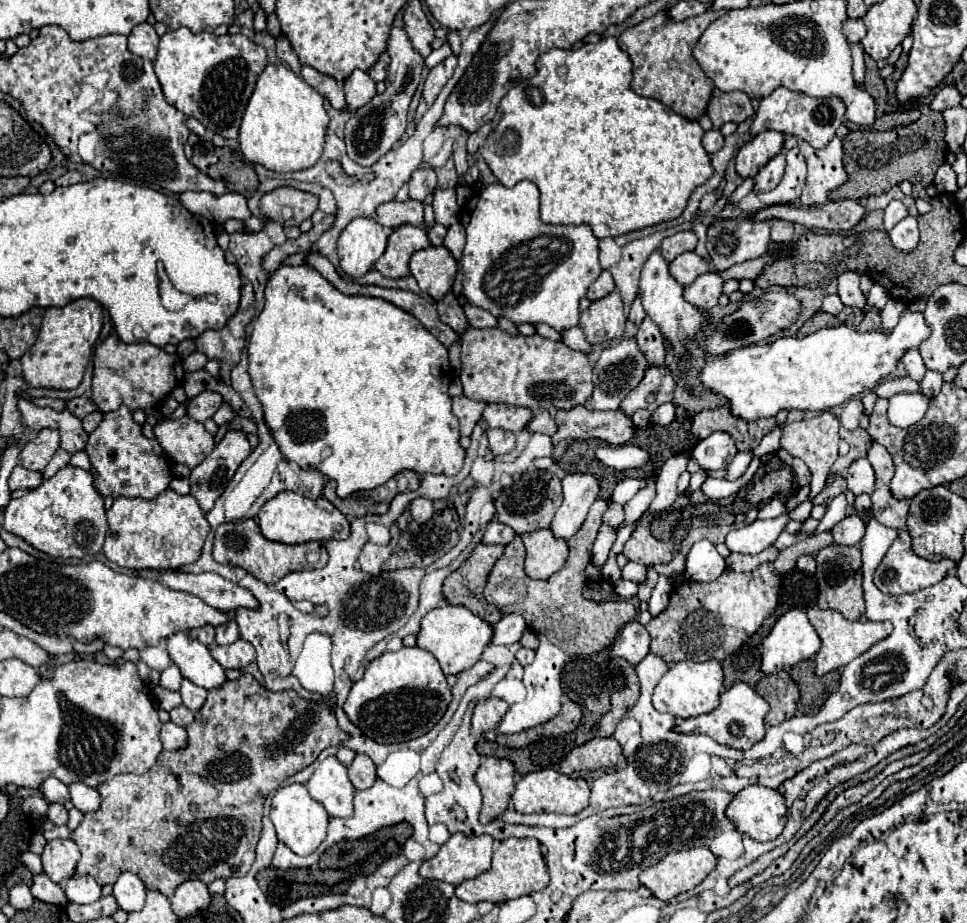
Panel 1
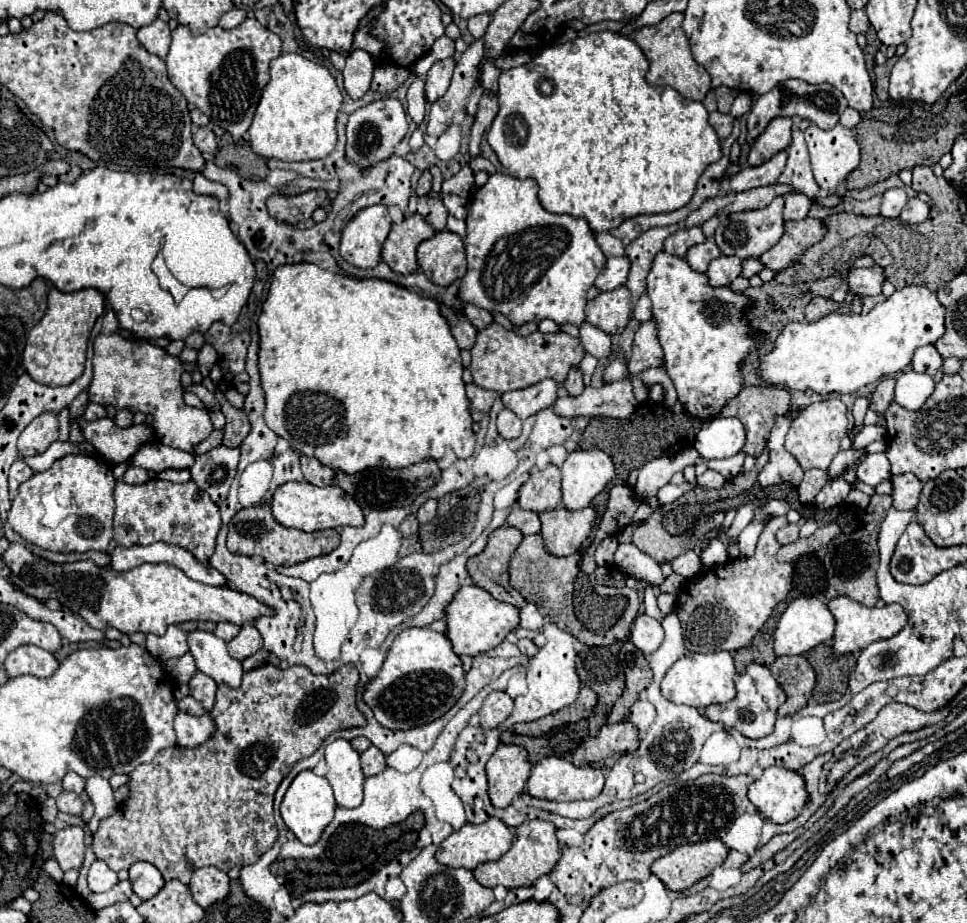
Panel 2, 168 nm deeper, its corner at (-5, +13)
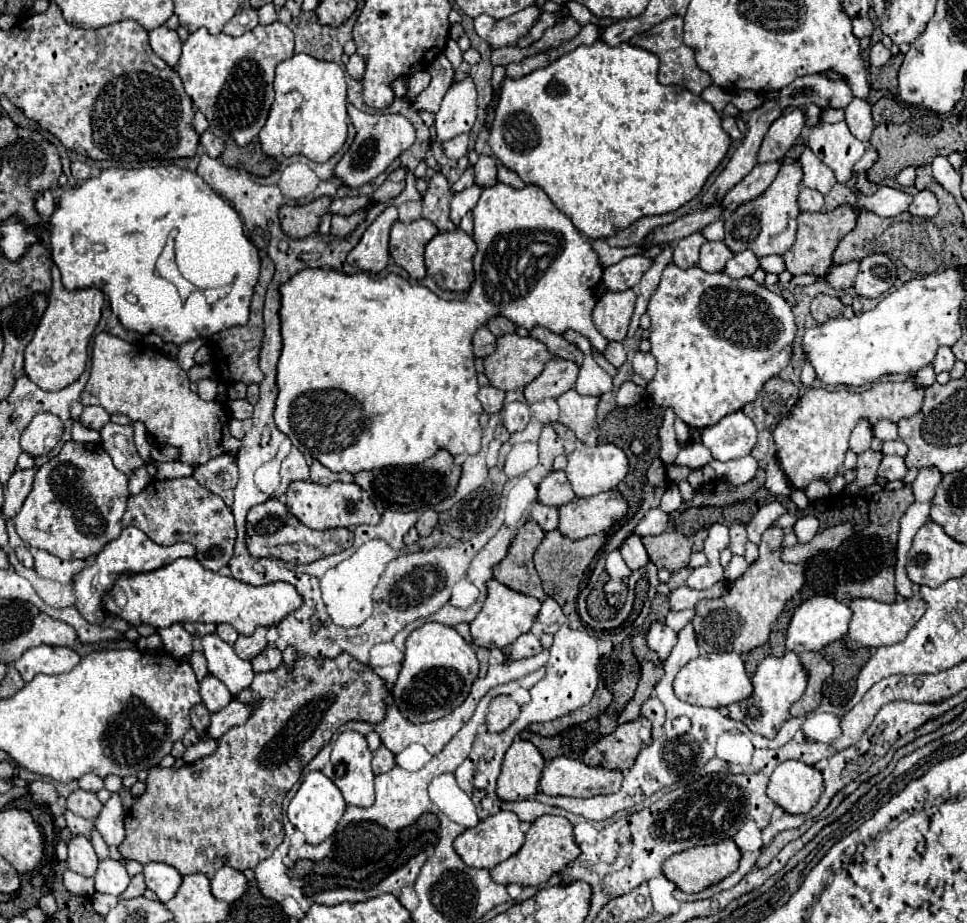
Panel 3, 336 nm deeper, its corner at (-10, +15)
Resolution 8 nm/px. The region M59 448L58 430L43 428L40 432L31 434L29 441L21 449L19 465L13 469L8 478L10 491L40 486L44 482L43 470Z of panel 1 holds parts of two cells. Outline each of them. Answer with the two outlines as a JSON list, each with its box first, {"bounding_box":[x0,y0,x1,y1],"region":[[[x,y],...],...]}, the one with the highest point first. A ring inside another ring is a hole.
[{"bounding_box":[19,428,60,473],"region":[[[43,428],[40,432],[31,434],[29,441],[21,449],[19,464],[22,464],[27,470],[43,473],[59,448],[60,434],[58,430]]]},{"bounding_box":[8,464,43,491],"region":[[[22,464],[16,466],[8,478],[10,491],[17,489],[34,489],[41,485],[43,481],[43,473],[34,470],[27,470]]]}]

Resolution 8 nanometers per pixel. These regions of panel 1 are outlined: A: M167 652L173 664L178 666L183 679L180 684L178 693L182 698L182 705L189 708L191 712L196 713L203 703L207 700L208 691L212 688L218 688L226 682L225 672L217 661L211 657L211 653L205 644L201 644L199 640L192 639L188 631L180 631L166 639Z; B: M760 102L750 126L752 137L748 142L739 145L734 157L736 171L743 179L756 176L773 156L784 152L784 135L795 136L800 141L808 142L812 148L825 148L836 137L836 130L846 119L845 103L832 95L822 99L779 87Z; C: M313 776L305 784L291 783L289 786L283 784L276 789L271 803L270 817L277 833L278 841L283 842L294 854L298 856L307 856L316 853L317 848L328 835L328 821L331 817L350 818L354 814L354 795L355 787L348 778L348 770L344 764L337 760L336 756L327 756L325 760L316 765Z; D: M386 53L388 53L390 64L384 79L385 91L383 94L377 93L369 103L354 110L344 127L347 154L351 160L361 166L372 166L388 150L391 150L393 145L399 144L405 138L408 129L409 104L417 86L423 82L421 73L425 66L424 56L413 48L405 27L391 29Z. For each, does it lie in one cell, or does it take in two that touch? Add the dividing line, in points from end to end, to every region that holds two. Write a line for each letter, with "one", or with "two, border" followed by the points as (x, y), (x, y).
A: two, border (183, 678), (190, 679), (204, 687), (207, 691)
B: two, border (784, 134), (780, 131), (766, 129), (752, 136)
C: two, border (304, 784), (308, 793), (323, 806), (329, 817)
D: one

